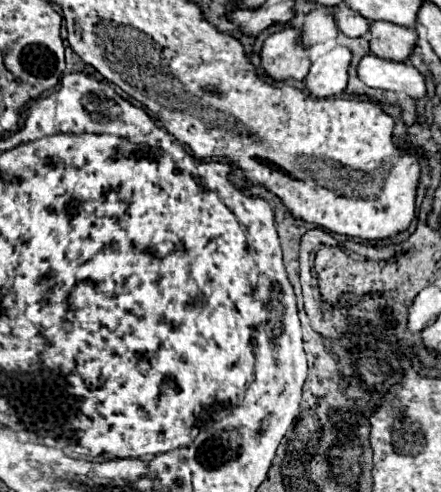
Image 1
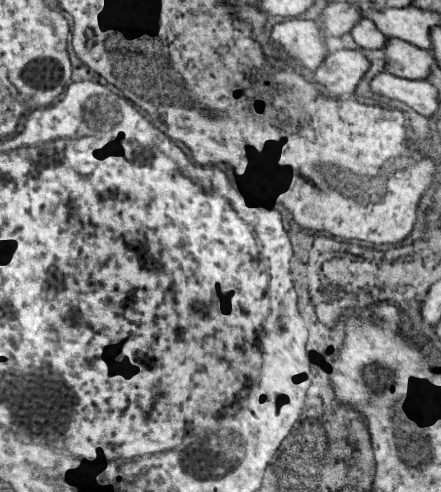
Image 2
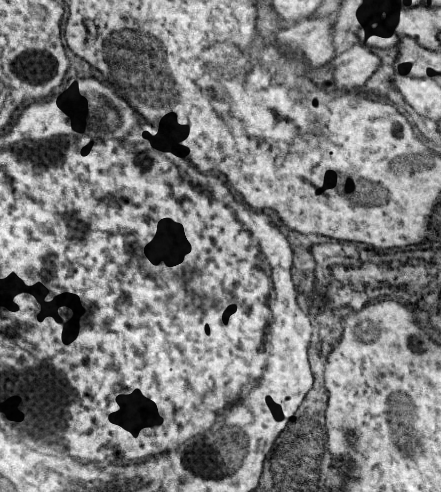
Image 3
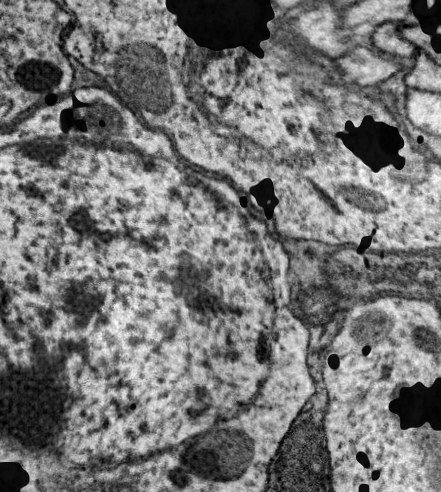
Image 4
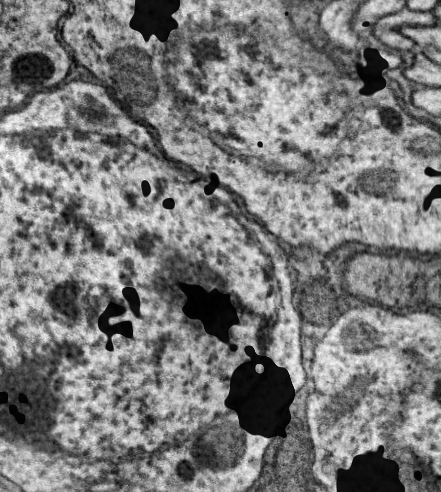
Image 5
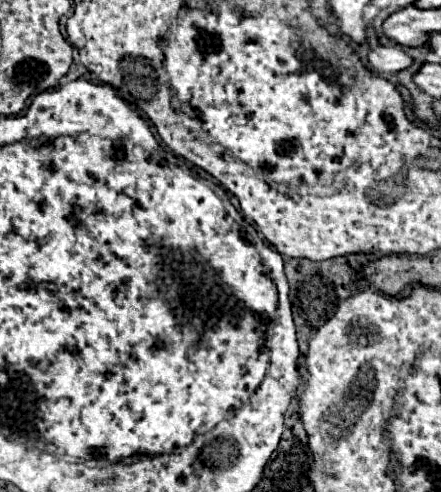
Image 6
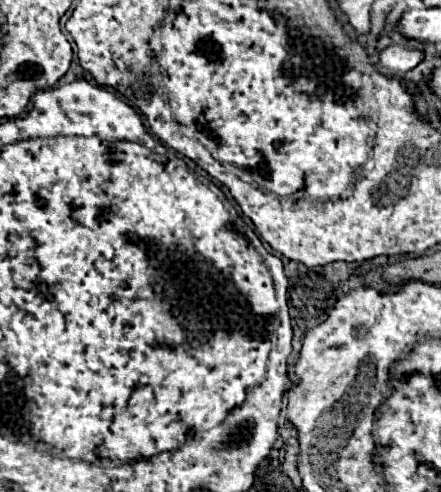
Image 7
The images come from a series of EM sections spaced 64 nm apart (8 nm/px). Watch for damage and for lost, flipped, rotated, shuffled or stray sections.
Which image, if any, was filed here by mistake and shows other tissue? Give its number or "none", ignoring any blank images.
none

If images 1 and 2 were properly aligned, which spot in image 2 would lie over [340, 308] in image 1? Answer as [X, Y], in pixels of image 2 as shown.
[345, 309]

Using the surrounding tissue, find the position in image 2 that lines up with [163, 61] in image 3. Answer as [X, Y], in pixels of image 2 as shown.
[165, 61]

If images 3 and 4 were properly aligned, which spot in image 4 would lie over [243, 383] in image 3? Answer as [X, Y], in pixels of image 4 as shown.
[245, 388]

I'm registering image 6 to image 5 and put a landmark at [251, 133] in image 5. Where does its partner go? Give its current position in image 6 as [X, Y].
[253, 130]

